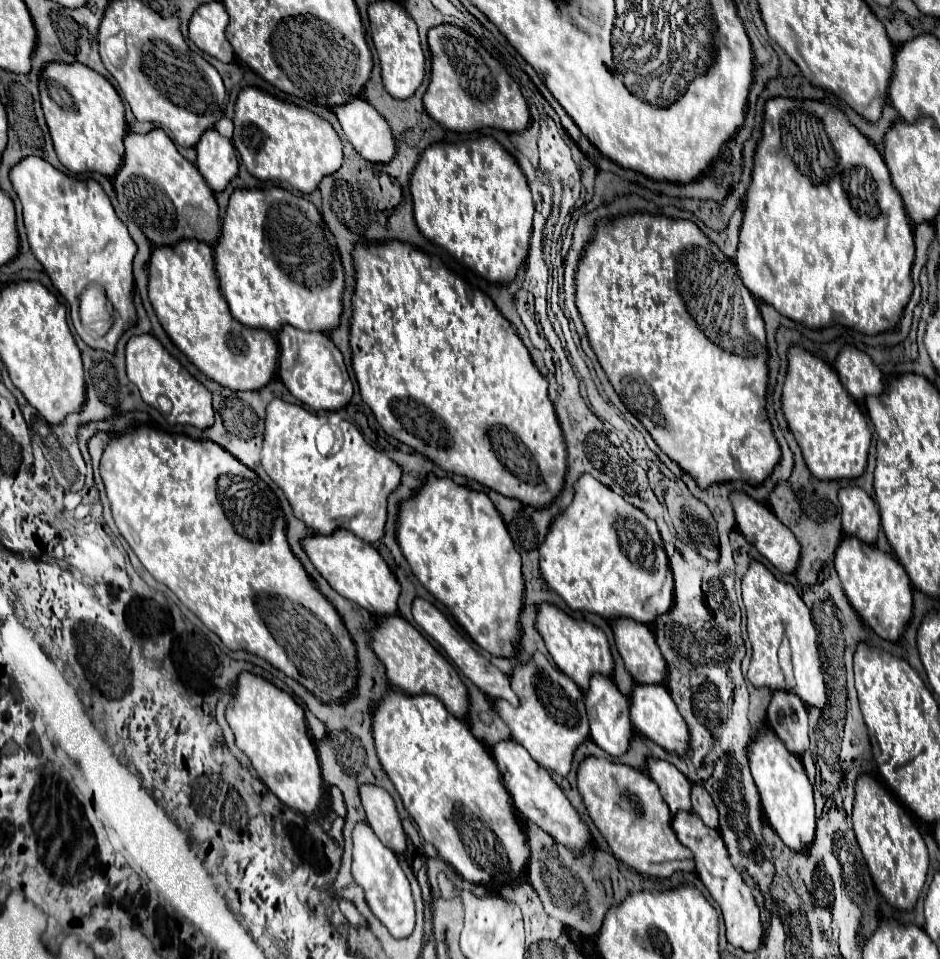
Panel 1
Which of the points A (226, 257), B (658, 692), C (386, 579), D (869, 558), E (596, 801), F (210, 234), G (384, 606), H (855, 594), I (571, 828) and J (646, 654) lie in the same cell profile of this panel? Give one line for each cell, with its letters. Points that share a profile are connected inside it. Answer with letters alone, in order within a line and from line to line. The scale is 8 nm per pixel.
A
B
C G
D H
E
F
I
J

